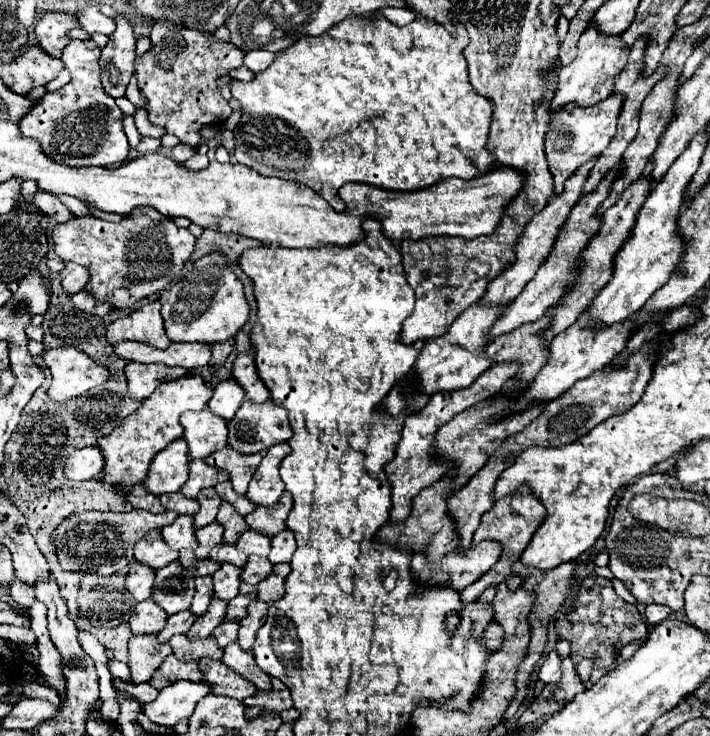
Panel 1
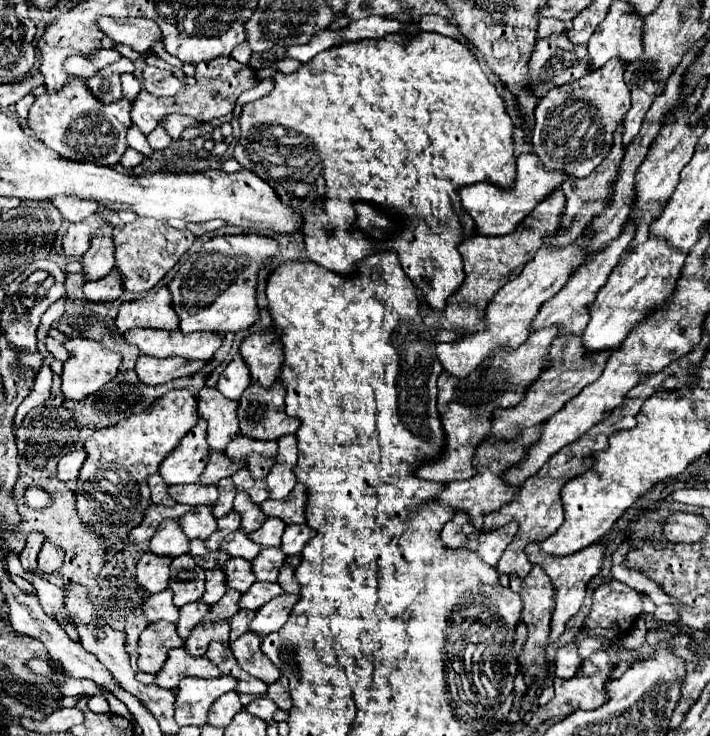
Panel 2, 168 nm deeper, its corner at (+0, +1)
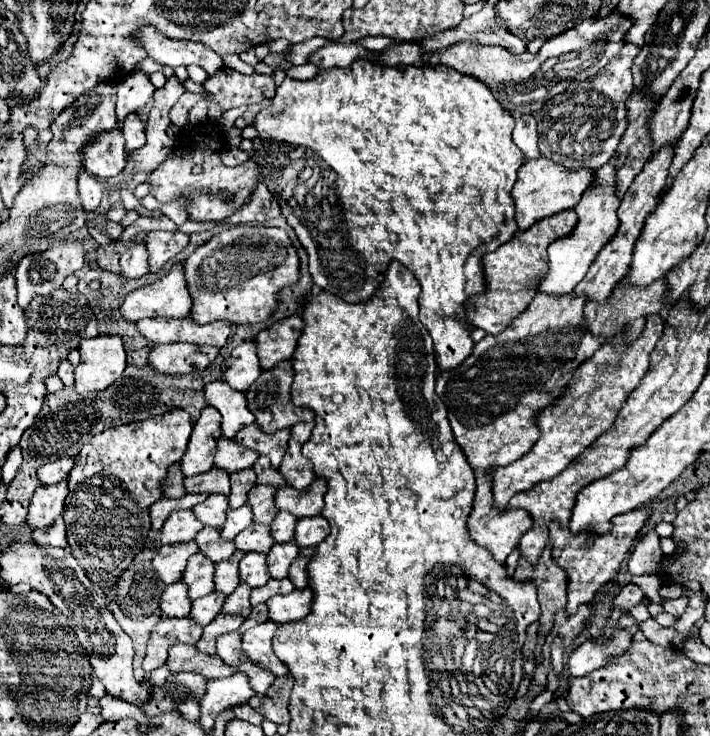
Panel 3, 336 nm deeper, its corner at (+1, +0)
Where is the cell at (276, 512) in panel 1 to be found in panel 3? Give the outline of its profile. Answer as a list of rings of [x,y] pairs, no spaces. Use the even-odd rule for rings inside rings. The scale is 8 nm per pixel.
[[[316,478],[304,490],[282,486],[276,494],[276,506],[278,510],[288,510],[298,518],[316,516],[324,508],[324,494],[326,494],[326,480],[322,478]]]

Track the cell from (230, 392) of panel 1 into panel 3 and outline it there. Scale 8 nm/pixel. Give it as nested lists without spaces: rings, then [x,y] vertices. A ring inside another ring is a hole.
[[[244,340],[240,346],[236,346],[226,362],[224,380],[236,388],[236,390],[248,390],[250,384],[262,374],[260,360],[254,348],[254,340]]]

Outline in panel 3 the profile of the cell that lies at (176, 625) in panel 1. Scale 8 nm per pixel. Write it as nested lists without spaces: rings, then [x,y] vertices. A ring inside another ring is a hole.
[[[218,590],[210,592],[210,594],[204,596],[204,598],[194,600],[194,602],[192,602],[190,618],[192,618],[194,622],[198,622],[200,626],[210,624],[210,622],[220,614],[224,600],[226,600],[226,596],[222,596],[222,592],[218,592]]]

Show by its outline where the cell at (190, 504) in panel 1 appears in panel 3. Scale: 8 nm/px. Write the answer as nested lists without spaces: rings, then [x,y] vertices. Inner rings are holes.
[[[212,468],[210,472],[202,472],[198,476],[190,476],[184,480],[186,490],[190,494],[230,494],[230,480],[228,472],[222,472],[218,468]]]

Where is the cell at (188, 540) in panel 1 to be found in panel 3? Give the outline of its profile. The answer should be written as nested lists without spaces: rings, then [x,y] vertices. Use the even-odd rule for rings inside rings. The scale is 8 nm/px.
[[[210,494],[202,504],[196,504],[192,510],[198,516],[198,520],[202,520],[204,524],[222,528],[226,520],[226,510],[228,510],[228,496]]]

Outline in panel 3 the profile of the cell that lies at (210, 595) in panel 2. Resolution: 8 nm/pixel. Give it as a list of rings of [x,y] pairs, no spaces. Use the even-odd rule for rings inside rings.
[[[234,552],[232,558],[216,564],[216,576],[214,576],[216,590],[220,590],[226,596],[230,596],[240,584],[238,582],[238,562],[242,560],[242,556],[244,556],[242,552]]]

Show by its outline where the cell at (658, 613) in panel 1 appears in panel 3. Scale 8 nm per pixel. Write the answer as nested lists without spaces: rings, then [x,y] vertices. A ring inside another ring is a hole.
[[[678,598],[678,600],[666,600],[666,604],[664,604],[664,610],[668,612],[668,614],[672,614],[672,616],[682,616],[684,614],[684,610],[686,610],[686,606],[688,606],[688,598]]]

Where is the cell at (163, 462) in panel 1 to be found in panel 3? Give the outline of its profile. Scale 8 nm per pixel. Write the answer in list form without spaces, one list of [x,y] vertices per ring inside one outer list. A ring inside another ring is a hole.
[[[206,406],[192,430],[188,450],[182,458],[182,472],[184,476],[196,476],[200,472],[208,472],[214,466],[214,448],[220,432],[222,414],[216,408]]]

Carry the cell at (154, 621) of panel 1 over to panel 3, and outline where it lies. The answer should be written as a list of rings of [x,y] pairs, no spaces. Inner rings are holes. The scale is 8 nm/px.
[[[174,582],[172,586],[166,588],[166,592],[162,594],[162,602],[160,608],[170,616],[170,618],[184,618],[190,614],[192,602],[188,596],[188,588],[182,582]]]

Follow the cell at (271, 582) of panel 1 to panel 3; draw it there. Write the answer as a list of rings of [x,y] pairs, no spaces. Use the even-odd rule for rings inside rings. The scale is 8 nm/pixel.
[[[302,548],[300,550],[300,556],[294,560],[294,564],[290,566],[290,574],[288,578],[294,582],[296,589],[304,589],[308,586],[308,575],[306,572],[306,567],[310,558],[314,556],[316,548]]]

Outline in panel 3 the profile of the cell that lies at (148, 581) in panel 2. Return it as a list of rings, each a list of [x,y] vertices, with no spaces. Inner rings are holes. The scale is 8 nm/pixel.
[[[190,540],[186,544],[166,544],[160,548],[160,552],[152,560],[152,568],[160,576],[164,584],[174,584],[182,578],[182,572],[186,568],[186,562],[192,554],[198,552],[196,540]]]

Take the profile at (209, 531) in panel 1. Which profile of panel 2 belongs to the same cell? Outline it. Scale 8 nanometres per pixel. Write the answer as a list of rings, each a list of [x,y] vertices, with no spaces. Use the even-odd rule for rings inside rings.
[[[235,511],[227,513],[225,517],[217,519],[217,531],[221,531],[221,533],[231,533],[231,531],[237,531],[237,529],[239,529],[239,519],[241,519],[241,517],[239,517]]]

